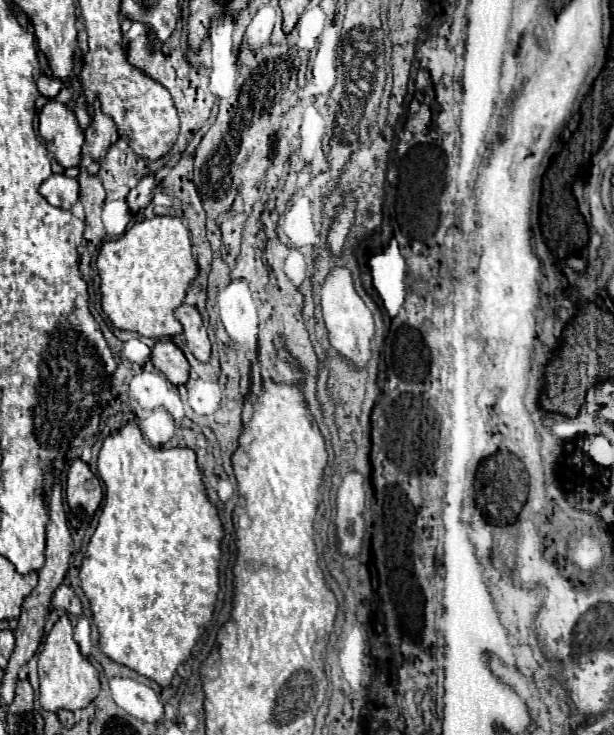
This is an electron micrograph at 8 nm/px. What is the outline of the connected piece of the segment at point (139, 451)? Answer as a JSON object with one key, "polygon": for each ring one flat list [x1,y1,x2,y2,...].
{"polygon":[[128,422,120,432,112,434,104,440,100,456,98,456,98,474,106,484,106,502,102,506,102,516,98,520,98,528,96,528,94,536,90,538,90,544,88,544,88,550,86,550,82,568,80,568,82,590,90,600,92,614,94,614,92,622,98,628,98,634,100,634,98,646,114,662,130,666,138,674,148,676,154,682,158,682,162,688,168,688,172,684,176,668,190,658,190,652,192,652,194,644,198,642,200,634,206,630,206,626,212,620,214,604,216,604,218,590,220,590,220,586,218,586,218,566,220,566,220,558,222,558,220,544,222,544,222,538,224,538,224,528,222,528,222,522,218,518,216,506,208,500,208,492,206,492,206,486,202,482,202,472,198,470,194,450,190,450,190,448,168,448,168,450,154,448,142,438,140,430,134,422]]}

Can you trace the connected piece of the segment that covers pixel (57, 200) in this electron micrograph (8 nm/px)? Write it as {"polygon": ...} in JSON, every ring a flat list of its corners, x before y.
{"polygon":[[52,174,42,186,40,194,56,208,70,210,78,200,78,180,64,174]]}

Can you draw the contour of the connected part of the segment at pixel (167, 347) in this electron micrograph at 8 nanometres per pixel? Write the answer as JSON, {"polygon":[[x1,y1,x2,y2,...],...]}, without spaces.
{"polygon":[[156,342,156,346,152,348,152,364,162,374,166,374,166,378,174,386,186,384,190,364,188,364,184,352,176,344,172,344,172,342]]}

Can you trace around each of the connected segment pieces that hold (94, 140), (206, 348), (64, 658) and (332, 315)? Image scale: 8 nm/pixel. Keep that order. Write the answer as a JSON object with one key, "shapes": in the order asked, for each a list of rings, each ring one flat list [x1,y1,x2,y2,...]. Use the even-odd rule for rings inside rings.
{"shapes":[[[94,102,94,118,90,122,90,128,86,130,86,144,82,148,82,154,88,154,88,156,92,156,92,160,100,162,112,144,112,140,110,140,112,130,114,130,112,118,102,114,100,102]],[[182,304,180,308,176,308,176,318,184,326,184,336,186,336,186,344,190,348,190,352,200,362,208,362,208,358,210,358,210,340,208,340,206,326,202,324,200,312,194,306]],[[64,614,60,616,60,620,54,624,54,628,50,630,50,634,44,640,44,648,38,654,38,676,40,676,40,704,44,710,52,710,58,712,62,708,66,710,80,710,86,708,100,692,100,680,98,680,98,670,88,662,88,658,82,656,78,644,74,642,74,630,72,630,72,622,70,618]],[[334,266,326,282,322,286,322,314,324,322,330,334,330,344,348,360,352,360,358,368,364,368,366,362,370,360,370,340,374,336,374,320,372,312,366,308,364,300,358,296,354,282,352,282,352,272,344,266]]]}

